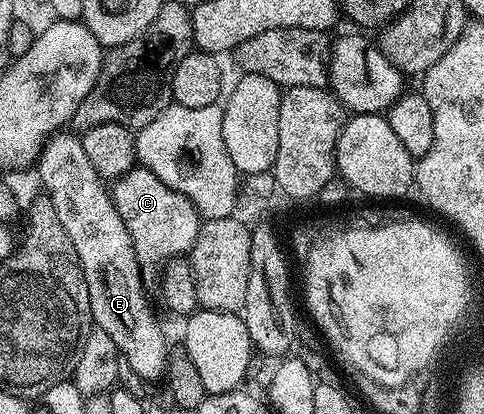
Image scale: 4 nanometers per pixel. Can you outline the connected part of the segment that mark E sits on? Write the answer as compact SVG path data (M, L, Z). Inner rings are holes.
M62 130L50 137L42 147L36 161L38 176L42 179L45 195L52 198L56 206L56 214L60 214L60 223L68 230L68 238L72 238L72 246L76 246L76 254L80 258L80 266L84 270L84 282L88 282L88 298L92 302L92 318L96 327L104 330L118 348L118 355L128 360L136 374L145 382L161 381L166 375L166 357L168 343L150 304L146 301L146 288L142 285L144 269L136 258L136 250L132 238L128 234L128 226L124 226L124 218L114 205L111 189L100 179L97 170L88 162L88 154L84 154L84 146L77 135L69 136L69 131Z

